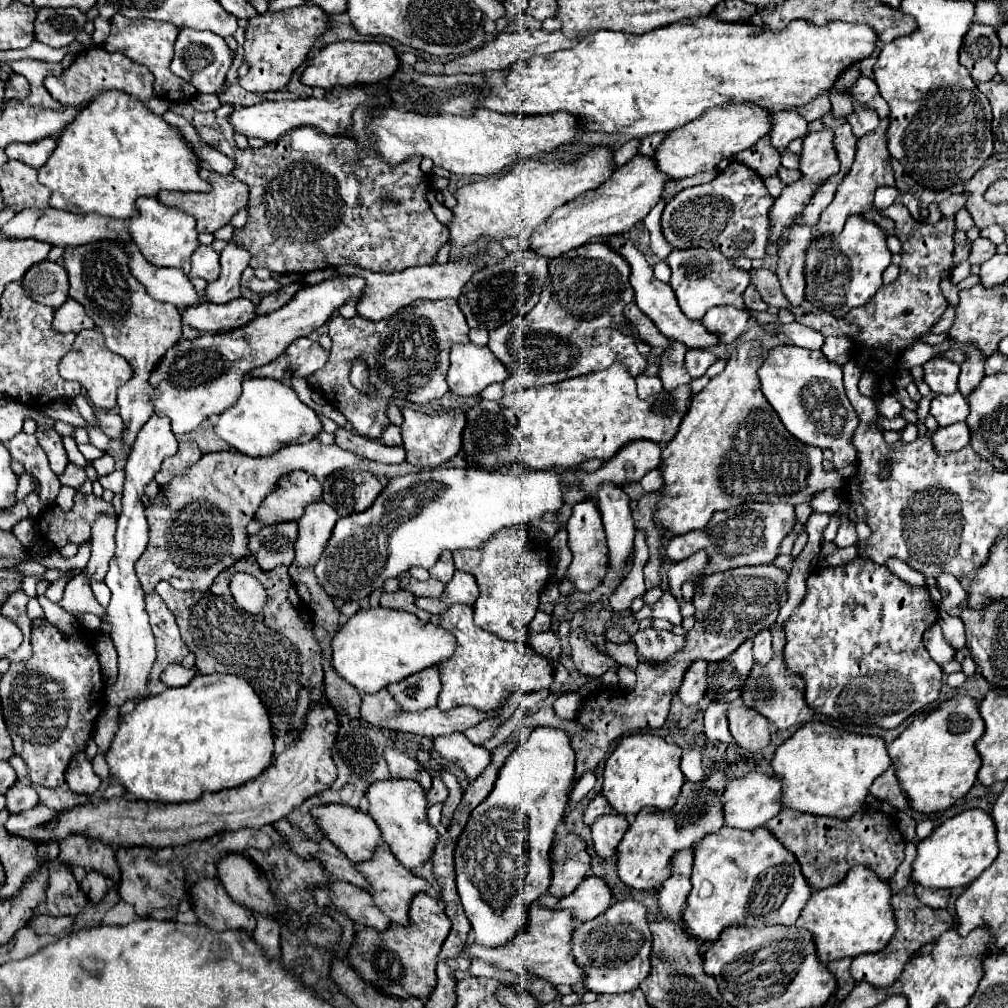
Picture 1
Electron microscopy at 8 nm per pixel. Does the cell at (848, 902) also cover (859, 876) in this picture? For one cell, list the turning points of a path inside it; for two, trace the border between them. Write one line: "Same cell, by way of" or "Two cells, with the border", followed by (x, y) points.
Same cell, by way of (846, 900)

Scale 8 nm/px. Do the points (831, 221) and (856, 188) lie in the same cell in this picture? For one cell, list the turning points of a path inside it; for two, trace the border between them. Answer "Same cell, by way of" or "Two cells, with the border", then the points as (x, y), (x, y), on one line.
Same cell, by way of (848, 205)

